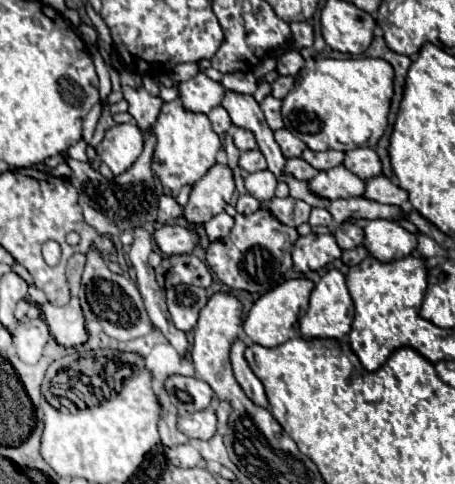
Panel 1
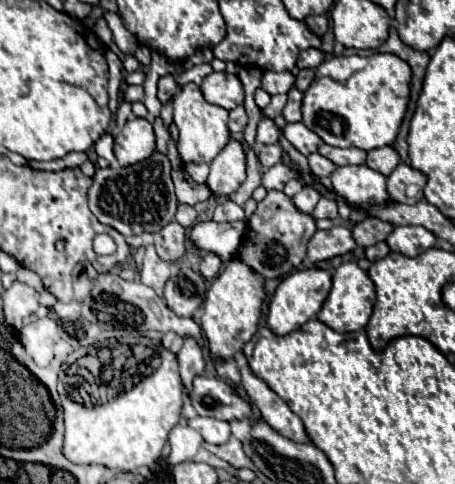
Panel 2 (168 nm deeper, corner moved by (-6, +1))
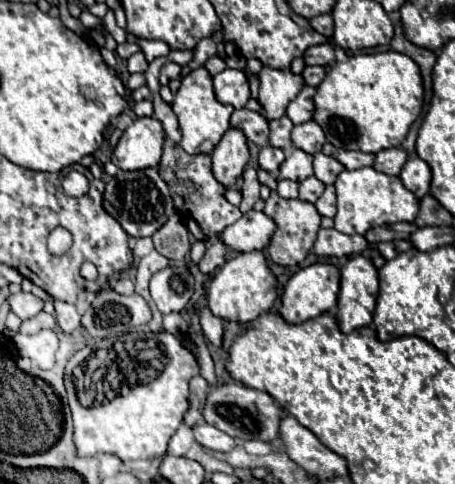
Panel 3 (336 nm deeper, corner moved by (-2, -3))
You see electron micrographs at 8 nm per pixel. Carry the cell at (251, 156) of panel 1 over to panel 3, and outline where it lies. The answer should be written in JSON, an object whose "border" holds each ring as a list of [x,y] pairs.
{"border":[[[265,145],[261,151],[259,151],[259,167],[269,171],[269,173],[277,173],[279,165],[283,163],[283,151],[281,149],[275,149],[271,145]]]}

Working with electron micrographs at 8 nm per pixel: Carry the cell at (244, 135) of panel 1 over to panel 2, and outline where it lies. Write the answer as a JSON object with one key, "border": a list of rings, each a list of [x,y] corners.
{"border":[[[265,117],[257,127],[257,143],[277,143],[279,135],[281,135],[281,129],[269,117]]]}

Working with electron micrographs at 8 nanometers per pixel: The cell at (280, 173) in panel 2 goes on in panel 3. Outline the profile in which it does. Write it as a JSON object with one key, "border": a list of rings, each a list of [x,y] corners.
{"border":[[[293,149],[283,165],[279,167],[279,173],[277,173],[277,181],[283,181],[283,179],[291,179],[291,181],[297,181],[301,183],[303,179],[307,179],[309,175],[313,175],[313,155],[301,151],[301,149]]]}

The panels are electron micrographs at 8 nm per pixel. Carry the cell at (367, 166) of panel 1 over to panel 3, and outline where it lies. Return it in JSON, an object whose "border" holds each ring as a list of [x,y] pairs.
{"border":[[[399,147],[383,149],[375,155],[373,169],[381,171],[381,173],[387,173],[387,175],[399,175],[405,161],[407,161],[407,153],[403,149],[399,149]]]}

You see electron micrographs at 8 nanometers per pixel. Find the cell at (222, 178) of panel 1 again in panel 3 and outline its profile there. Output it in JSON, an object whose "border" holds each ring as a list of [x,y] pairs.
{"border":[[[229,129],[215,147],[215,151],[211,153],[211,159],[215,179],[227,189],[235,187],[237,179],[241,177],[249,161],[249,147],[245,135],[237,129]]]}

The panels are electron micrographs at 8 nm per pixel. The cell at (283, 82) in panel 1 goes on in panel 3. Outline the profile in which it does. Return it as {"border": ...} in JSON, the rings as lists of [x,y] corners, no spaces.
{"border":[[[315,65],[315,67],[305,67],[301,77],[303,77],[305,85],[317,87],[317,85],[323,81],[323,77],[325,77],[325,67],[319,67],[319,65]]]}

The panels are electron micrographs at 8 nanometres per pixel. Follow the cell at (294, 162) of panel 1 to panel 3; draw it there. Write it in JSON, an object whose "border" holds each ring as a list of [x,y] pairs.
{"border":[[[315,153],[313,171],[319,181],[323,181],[325,185],[331,185],[337,179],[337,175],[343,171],[343,165],[333,157],[327,157],[323,153]]]}

